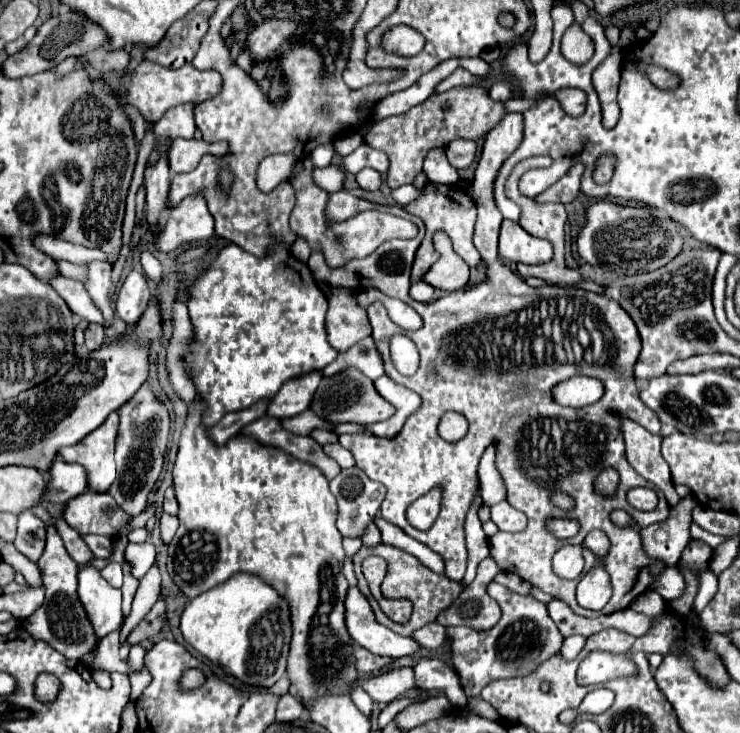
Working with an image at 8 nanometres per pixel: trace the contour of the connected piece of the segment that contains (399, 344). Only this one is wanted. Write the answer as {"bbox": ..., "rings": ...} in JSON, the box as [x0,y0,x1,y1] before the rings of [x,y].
{"bbox":[391,336,419,376],"rings":[[[395,336],[391,338],[391,356],[397,366],[397,370],[405,376],[411,376],[419,368],[419,354],[415,344],[407,336]]]}

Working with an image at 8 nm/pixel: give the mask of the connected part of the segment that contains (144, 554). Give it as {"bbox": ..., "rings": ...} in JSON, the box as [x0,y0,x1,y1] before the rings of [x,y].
{"bbox":[125,540,157,578],"rings":[[[149,540],[144,543],[129,543],[125,549],[125,560],[133,566],[131,574],[135,578],[143,578],[148,570],[153,566],[157,556],[155,544]]]}

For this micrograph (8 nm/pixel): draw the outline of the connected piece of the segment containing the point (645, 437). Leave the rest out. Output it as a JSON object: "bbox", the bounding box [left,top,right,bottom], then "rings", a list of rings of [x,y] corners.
{"bbox":[621,418,681,506],"rings":[[[623,418],[621,420],[621,432],[625,436],[627,444],[627,460],[631,466],[649,482],[653,482],[667,498],[669,506],[675,506],[681,498],[675,492],[675,486],[671,482],[669,466],[661,456],[661,434],[651,434],[639,424]]]}

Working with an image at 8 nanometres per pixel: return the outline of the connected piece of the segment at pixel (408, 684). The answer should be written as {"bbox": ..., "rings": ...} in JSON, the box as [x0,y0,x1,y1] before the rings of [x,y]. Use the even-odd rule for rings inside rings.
{"bbox":[363,668,415,704],"rings":[[[411,668],[383,670],[381,674],[371,674],[369,680],[363,682],[363,688],[369,692],[369,696],[375,702],[383,704],[388,704],[415,687],[415,674]]]}

